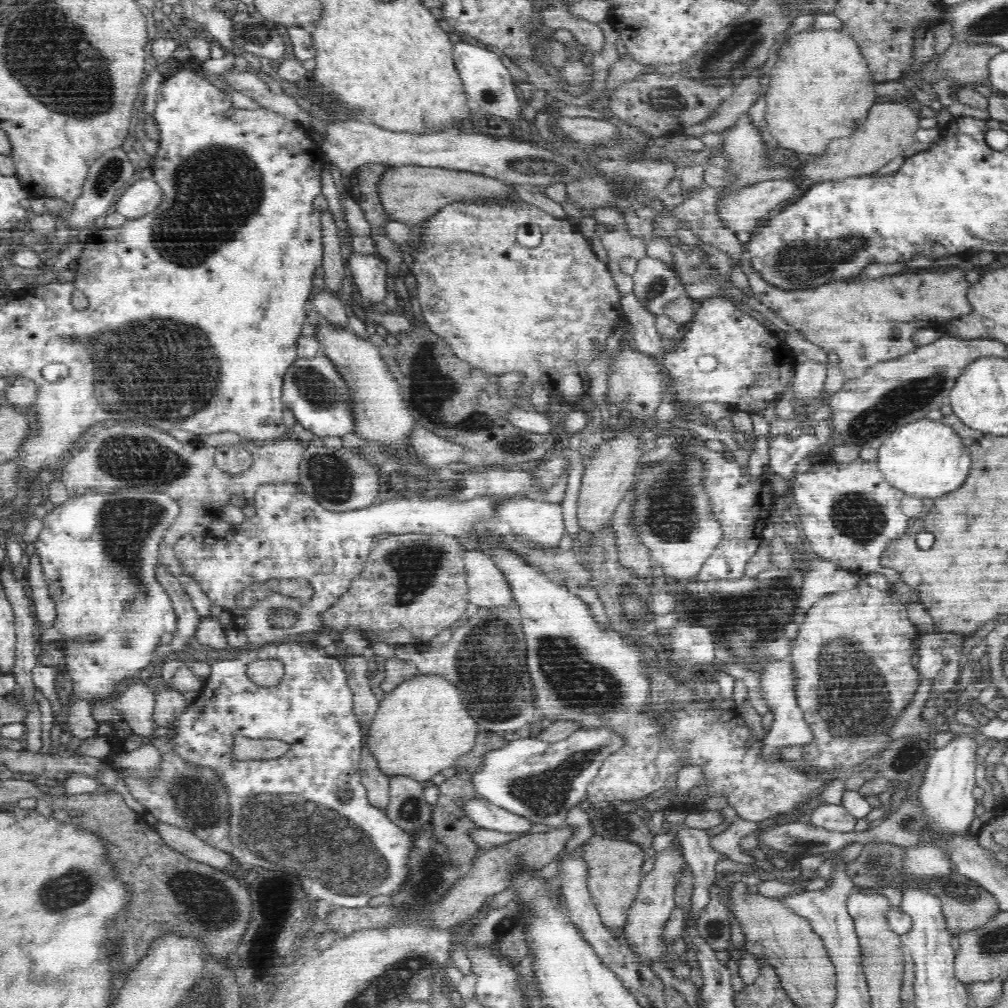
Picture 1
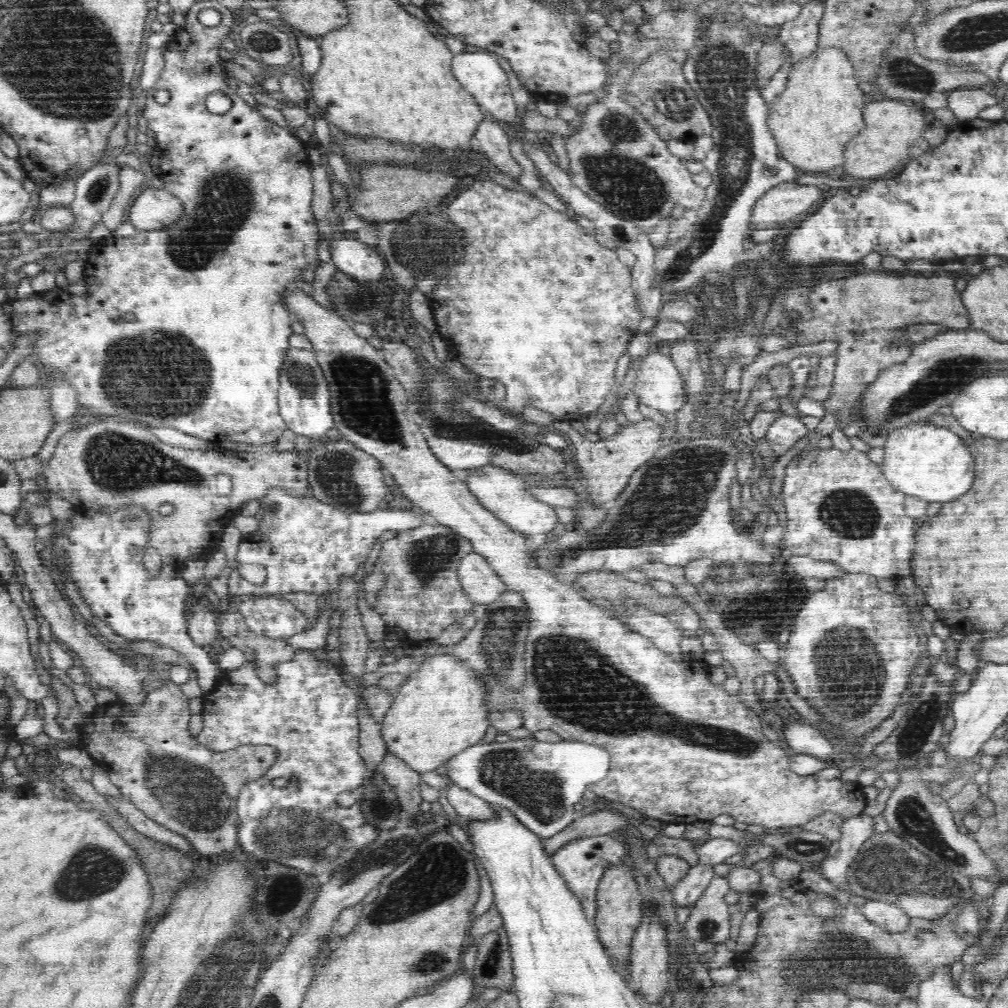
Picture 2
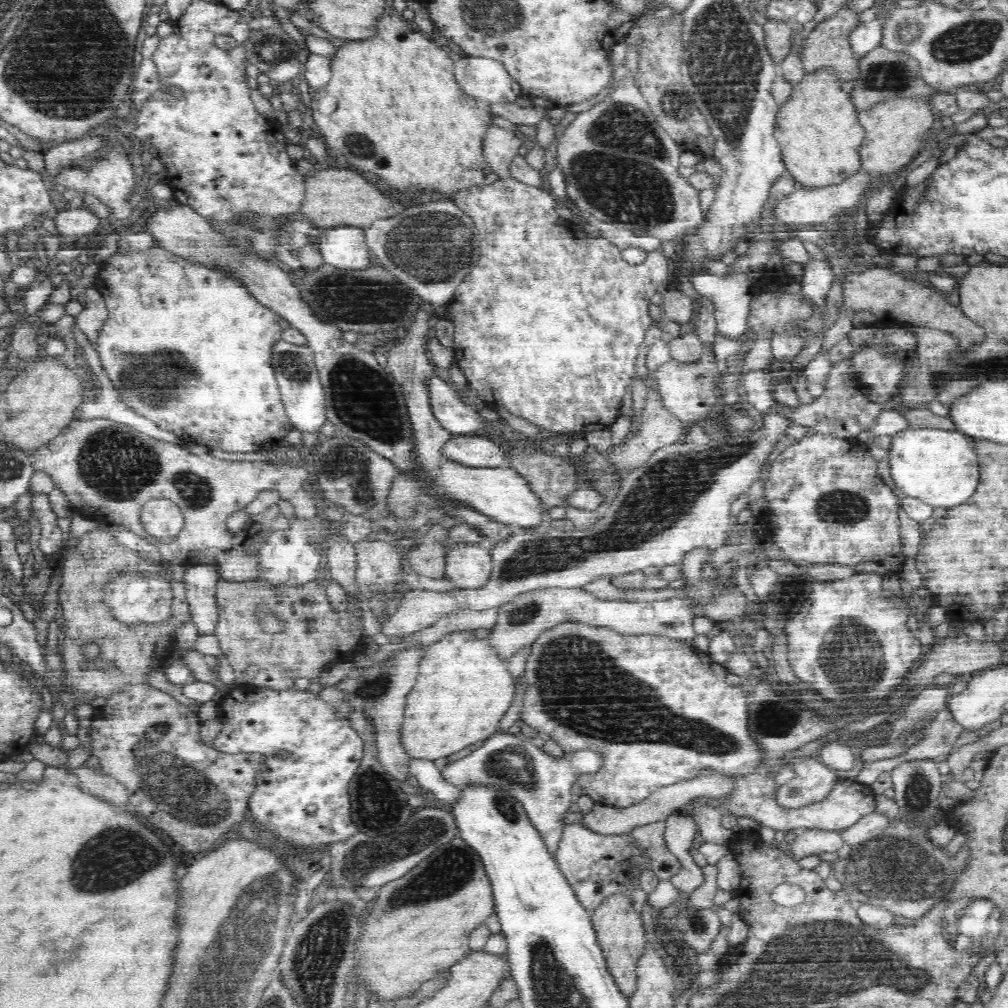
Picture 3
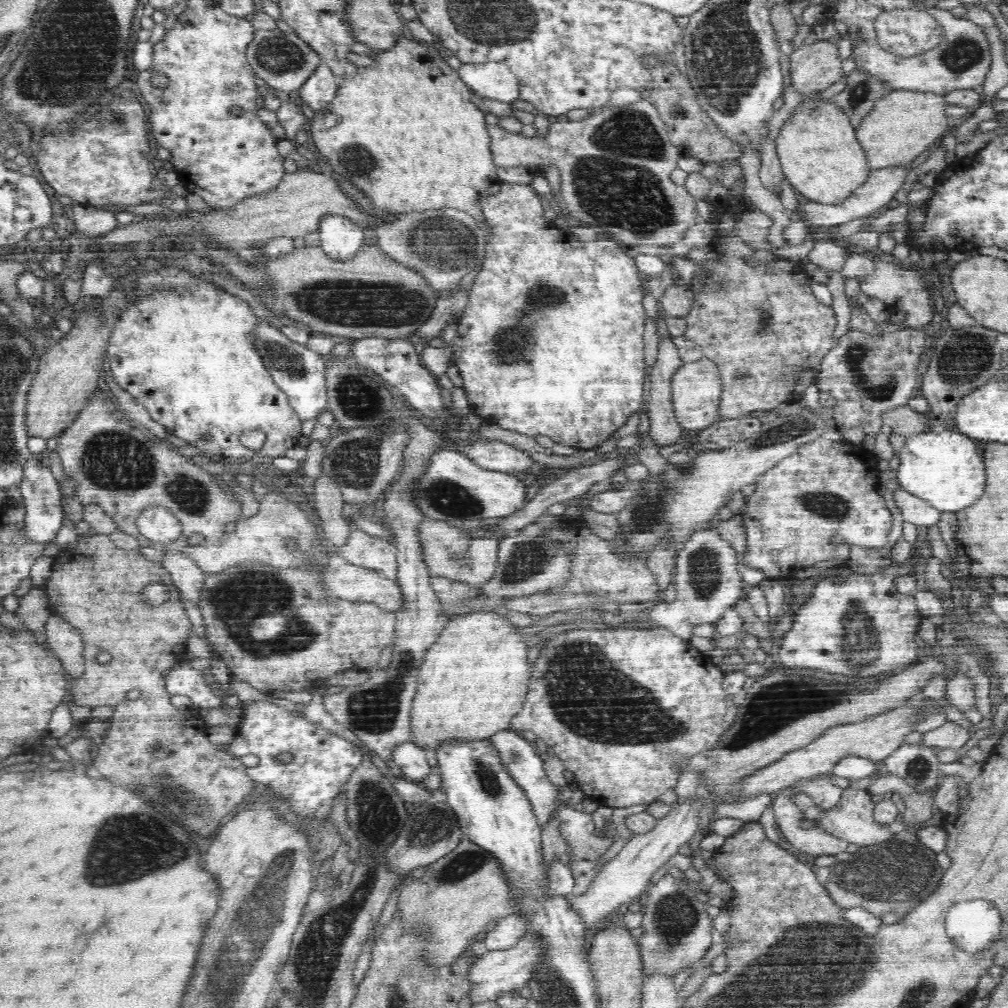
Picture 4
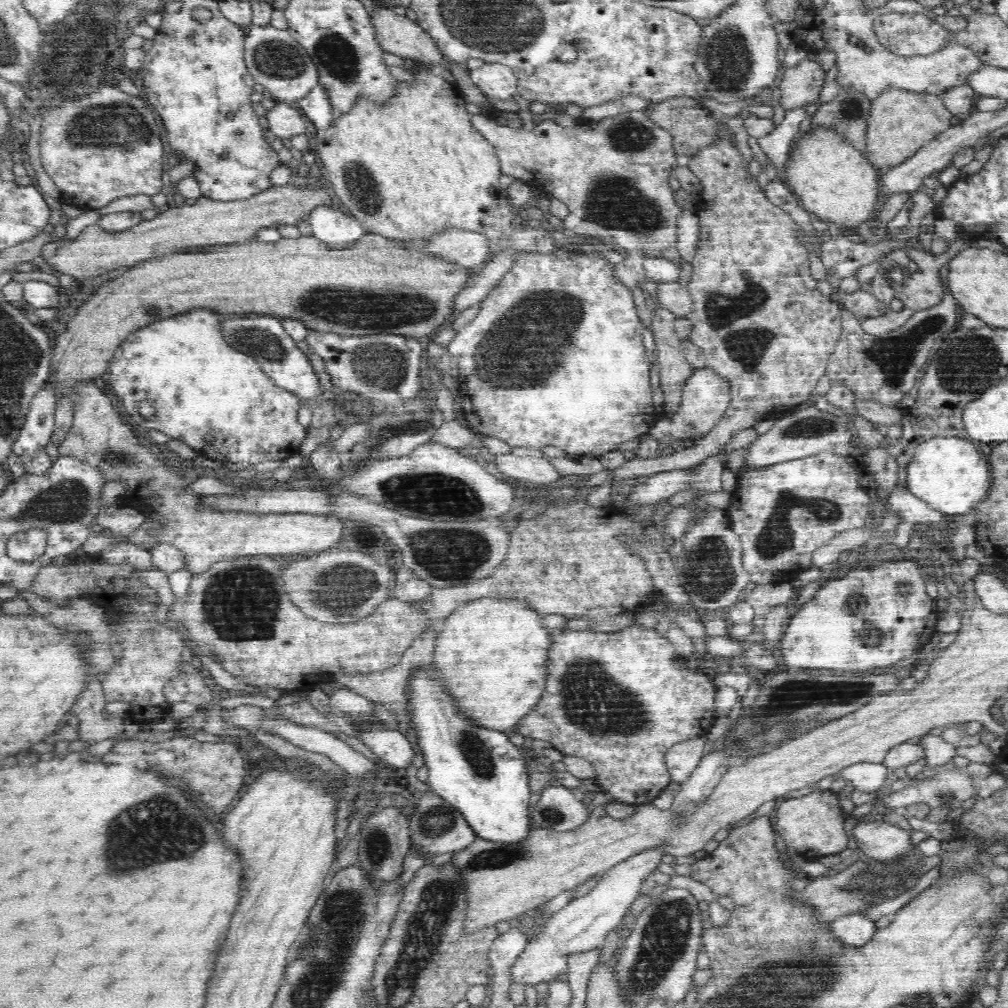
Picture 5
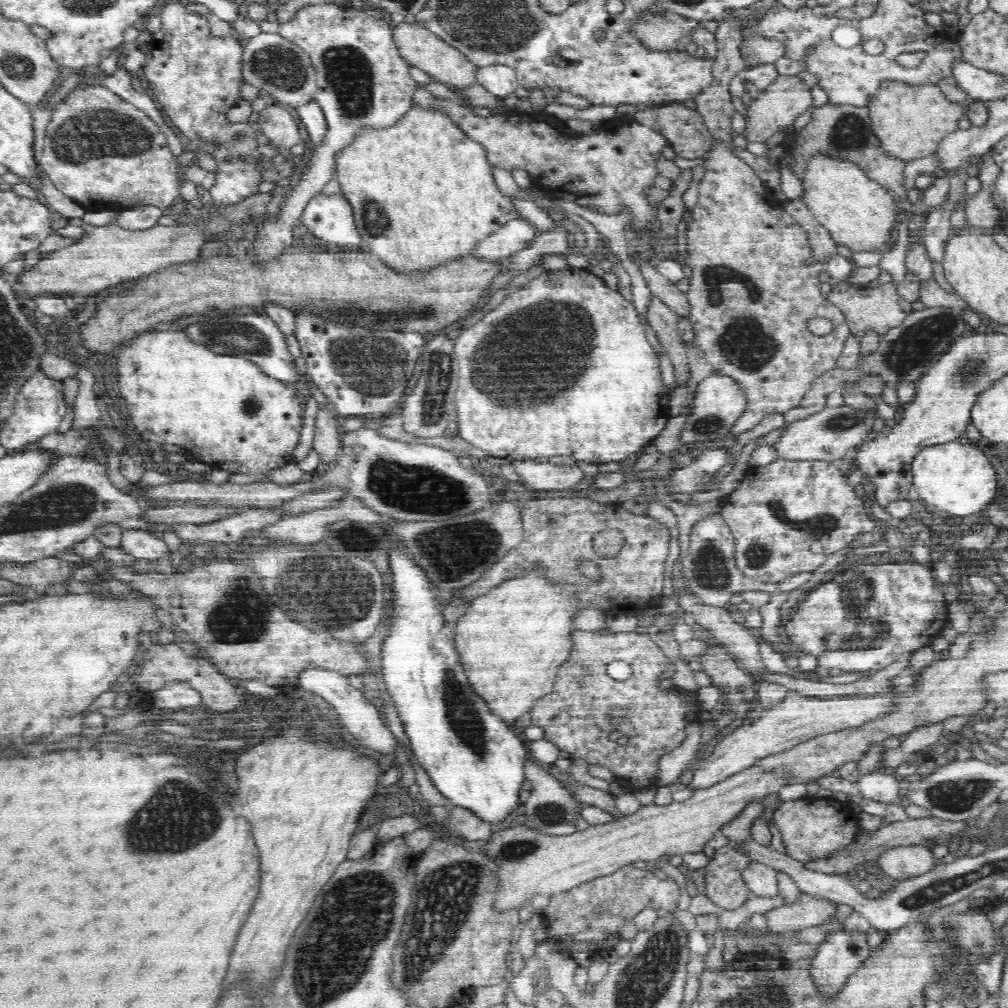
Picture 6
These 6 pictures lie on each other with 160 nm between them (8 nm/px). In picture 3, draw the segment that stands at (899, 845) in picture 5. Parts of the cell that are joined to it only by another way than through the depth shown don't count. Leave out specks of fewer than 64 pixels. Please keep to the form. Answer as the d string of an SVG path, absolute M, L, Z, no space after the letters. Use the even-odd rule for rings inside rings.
M562 622L538 636L538 640L530 646L527 660L528 690L523 697L519 720L540 734L548 734L564 753L598 748L596 751L604 754L605 767L601 772L578 780L584 794L596 804L628 808L645 801L659 788L694 779L707 772L727 776L733 784L727 794L730 800L722 804L724 810L760 820L762 825L775 831L816 828L839 832L876 810L875 794L870 786L856 783L854 778L840 779L824 797L824 802L802 808L778 804L776 784L768 776L768 758L749 728L748 691L744 692L739 684L728 685L725 678L729 672L723 665L714 662L709 652L664 636L622 635L601 625Z

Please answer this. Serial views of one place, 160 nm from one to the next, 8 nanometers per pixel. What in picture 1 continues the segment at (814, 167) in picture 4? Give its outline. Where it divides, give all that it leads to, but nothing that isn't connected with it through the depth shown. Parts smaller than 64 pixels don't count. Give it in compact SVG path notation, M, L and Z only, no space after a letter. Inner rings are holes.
M841 30L802 32L785 43L779 49L780 62L776 62L772 82L769 82L768 116L765 113L764 118L777 147L792 150L800 156L817 155L832 140L850 137L866 122L866 114L874 106L874 98L877 98L874 90L877 83L858 42Z

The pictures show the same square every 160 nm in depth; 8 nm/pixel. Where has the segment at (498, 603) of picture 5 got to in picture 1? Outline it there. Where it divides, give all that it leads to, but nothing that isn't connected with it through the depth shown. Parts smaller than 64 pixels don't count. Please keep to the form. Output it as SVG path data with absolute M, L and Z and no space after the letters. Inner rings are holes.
M416 675L401 682L381 700L375 716L367 726L366 748L374 757L378 770L387 778L396 776L428 784L433 775L453 767L455 762L472 750L479 732L478 723L462 704L459 691L452 683L439 676Z

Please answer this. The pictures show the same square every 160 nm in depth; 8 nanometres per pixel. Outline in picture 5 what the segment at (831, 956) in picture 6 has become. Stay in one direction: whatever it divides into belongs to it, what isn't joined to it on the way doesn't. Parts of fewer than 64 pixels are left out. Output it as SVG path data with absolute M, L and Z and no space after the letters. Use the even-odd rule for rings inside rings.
M860 912L840 916L831 923L833 924L833 932L840 937L840 941L854 945L854 947L866 944L877 930L874 921L868 920Z

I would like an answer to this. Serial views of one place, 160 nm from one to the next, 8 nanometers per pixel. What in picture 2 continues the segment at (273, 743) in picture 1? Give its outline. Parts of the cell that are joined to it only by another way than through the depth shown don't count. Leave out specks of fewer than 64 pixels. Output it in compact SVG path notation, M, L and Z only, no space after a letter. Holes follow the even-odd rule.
M169 679L150 691L135 710L123 705L98 708L80 728L80 748L88 752L96 765L108 773L112 784L117 786L121 794L128 797L136 808L164 828L186 838L193 854L234 856L234 848L238 846L236 802L239 790L244 783L262 776L278 758L278 751L268 744L242 744L236 749L221 753L204 747L188 731L188 722L192 716L188 699L178 684ZM122 716L127 718L125 724Z

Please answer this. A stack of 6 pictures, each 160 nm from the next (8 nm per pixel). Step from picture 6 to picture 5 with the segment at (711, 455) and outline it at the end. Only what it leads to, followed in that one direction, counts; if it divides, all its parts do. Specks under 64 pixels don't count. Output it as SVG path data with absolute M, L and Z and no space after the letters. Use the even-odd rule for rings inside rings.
M708 457L690 469L660 472L647 477L645 484L637 484L626 501L632 505L656 505L685 490L697 490L700 495L721 492L724 467L720 459Z

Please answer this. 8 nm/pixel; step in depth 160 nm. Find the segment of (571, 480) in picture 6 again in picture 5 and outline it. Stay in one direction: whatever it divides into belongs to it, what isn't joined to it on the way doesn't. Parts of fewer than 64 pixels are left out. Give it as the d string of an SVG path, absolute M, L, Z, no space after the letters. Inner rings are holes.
M513 451L511 453L492 456L508 478L518 478L526 482L534 482L538 486L546 486L561 478L560 472L548 462L546 456L534 457L524 452Z

